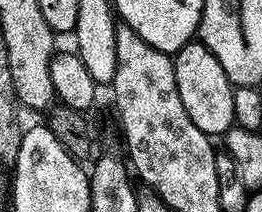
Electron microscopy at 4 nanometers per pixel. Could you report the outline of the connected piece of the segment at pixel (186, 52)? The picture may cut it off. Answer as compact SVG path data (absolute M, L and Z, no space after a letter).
M203 43L187 45L181 53L175 54L178 91L182 95L190 119L211 139L223 138L236 125L234 115L234 86L226 75L222 63Z

